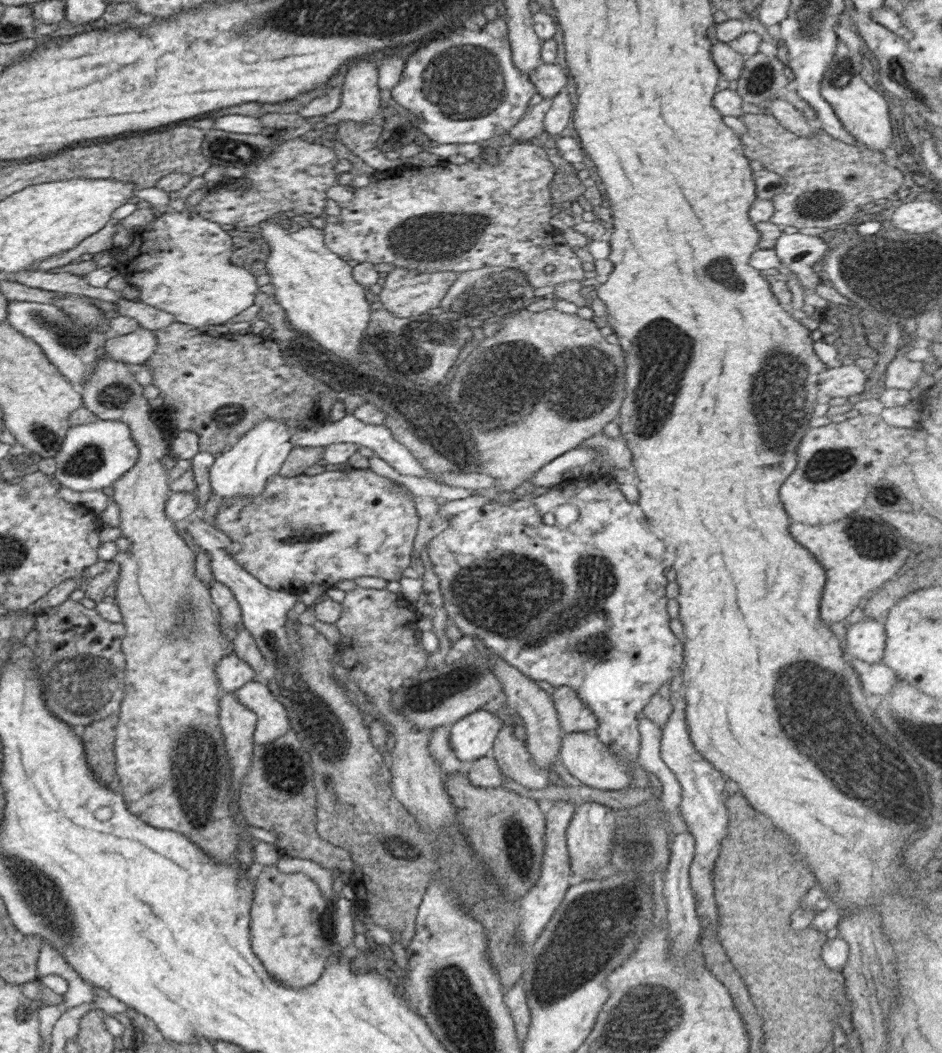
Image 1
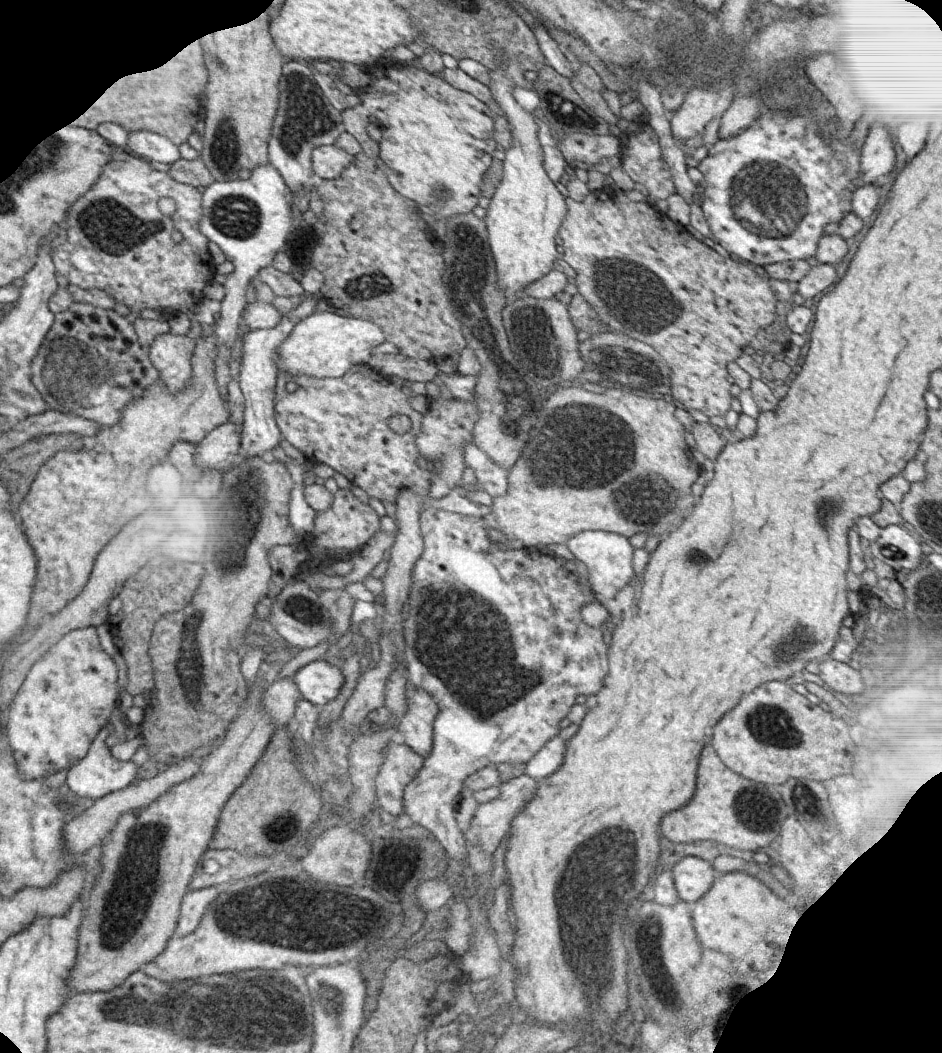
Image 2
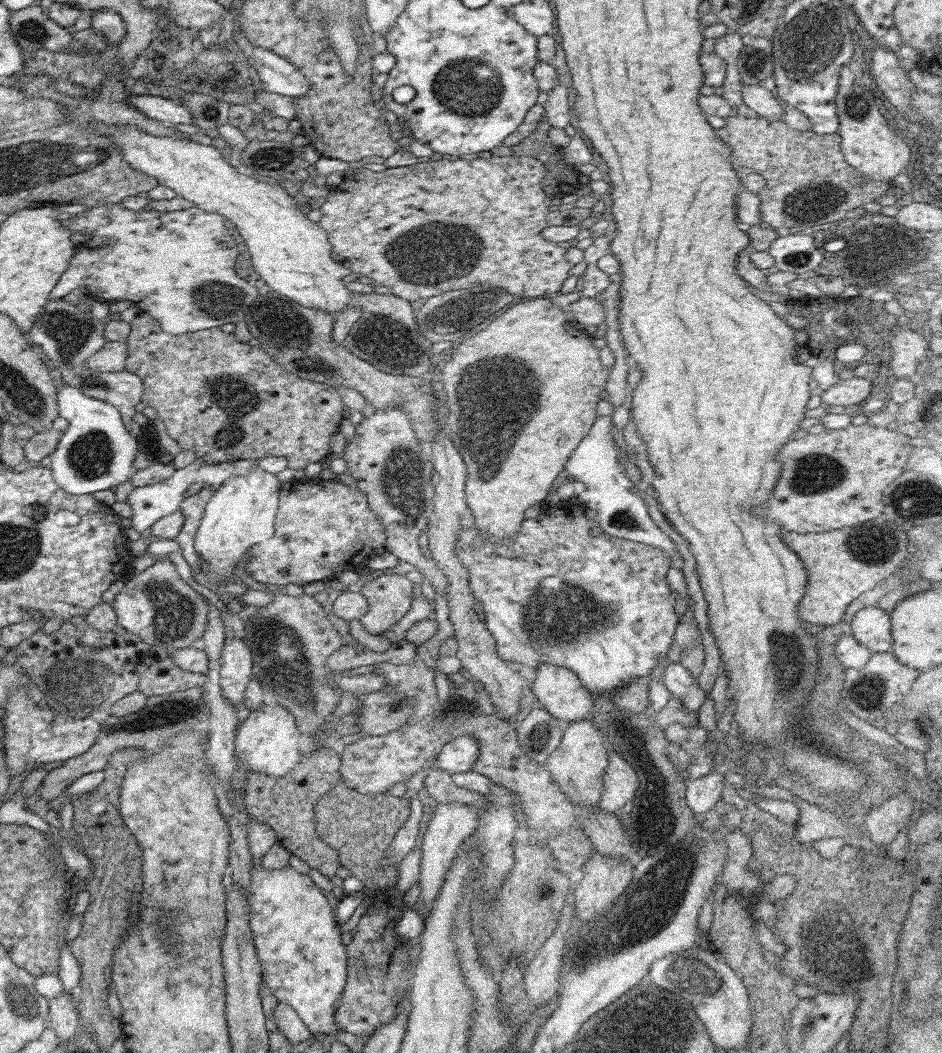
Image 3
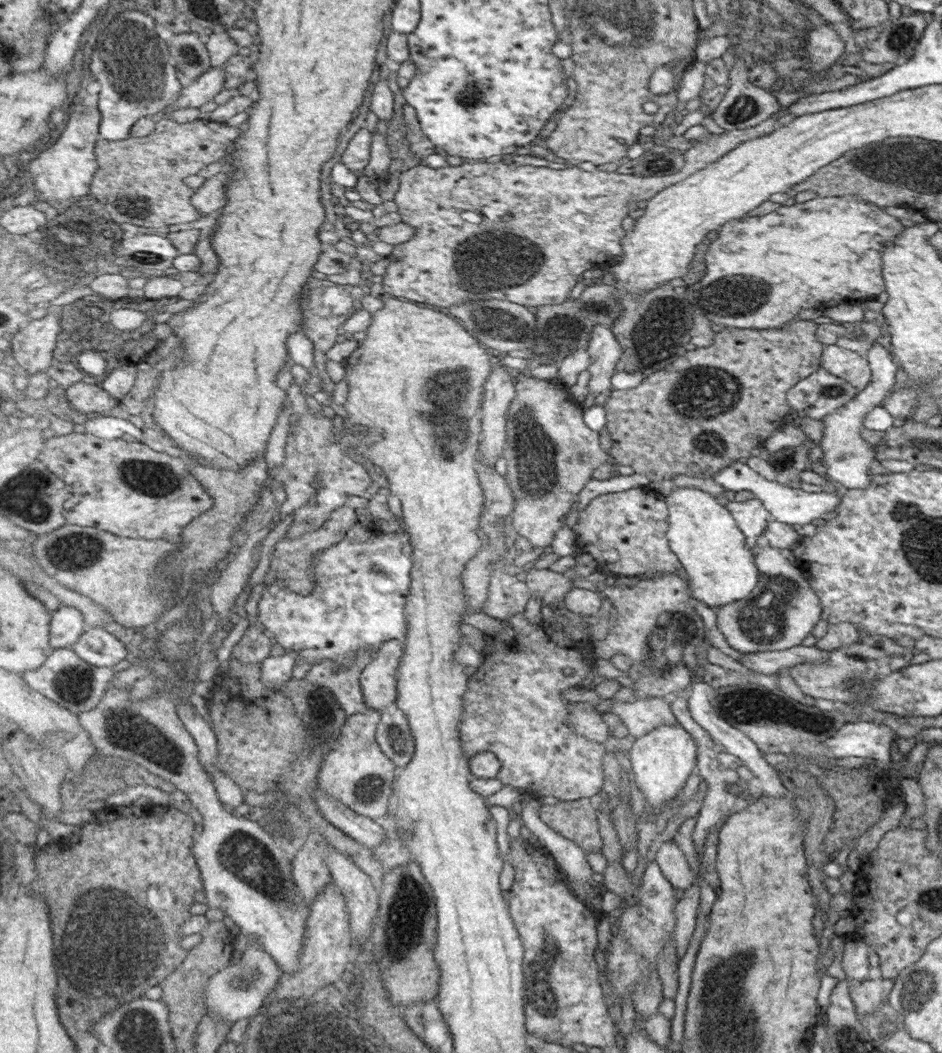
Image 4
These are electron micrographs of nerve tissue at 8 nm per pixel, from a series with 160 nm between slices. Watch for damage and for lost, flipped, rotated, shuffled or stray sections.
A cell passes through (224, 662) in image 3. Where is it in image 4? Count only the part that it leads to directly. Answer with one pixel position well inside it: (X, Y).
(701, 697)

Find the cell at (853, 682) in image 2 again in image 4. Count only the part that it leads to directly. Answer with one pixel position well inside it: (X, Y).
(86, 399)

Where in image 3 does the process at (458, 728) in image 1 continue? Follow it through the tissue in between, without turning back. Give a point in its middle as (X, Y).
(459, 756)

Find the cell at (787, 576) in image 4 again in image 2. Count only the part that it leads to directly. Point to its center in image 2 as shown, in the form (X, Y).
(169, 353)

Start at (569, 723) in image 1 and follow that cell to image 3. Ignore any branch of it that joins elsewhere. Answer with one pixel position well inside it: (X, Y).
(559, 691)

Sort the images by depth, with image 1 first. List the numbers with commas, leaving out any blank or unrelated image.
1, 2, 3, 4

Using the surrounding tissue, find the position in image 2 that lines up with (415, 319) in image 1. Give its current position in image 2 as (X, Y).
(571, 336)

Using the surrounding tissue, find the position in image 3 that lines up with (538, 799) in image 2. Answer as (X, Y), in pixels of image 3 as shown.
(705, 681)

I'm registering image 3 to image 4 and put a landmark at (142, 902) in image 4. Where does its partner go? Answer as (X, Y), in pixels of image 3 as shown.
(799, 902)

